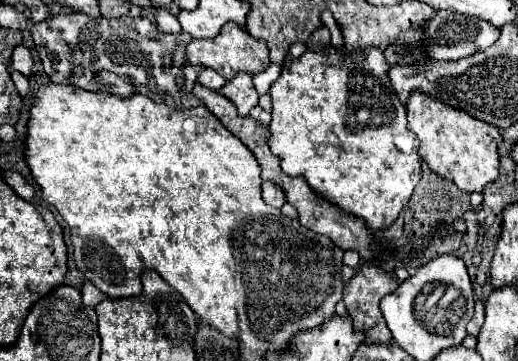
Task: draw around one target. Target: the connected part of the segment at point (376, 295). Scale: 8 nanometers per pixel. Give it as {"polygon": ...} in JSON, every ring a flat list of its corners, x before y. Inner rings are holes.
{"polygon":[[361,262,357,266,357,274,345,284,343,302,347,306,349,316,353,318,353,326,357,330,365,330,365,342,391,342,393,340,389,336,389,328,385,324,385,318,379,310,379,302,389,292,395,292,397,286,399,286,399,282,397,282,397,276,393,270,385,270,381,266,373,266,373,264,365,264,365,262]]}

